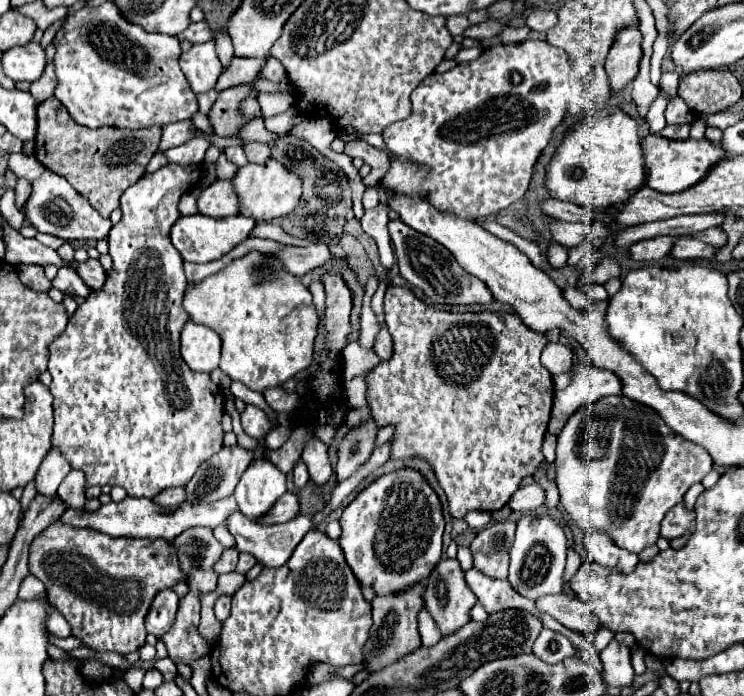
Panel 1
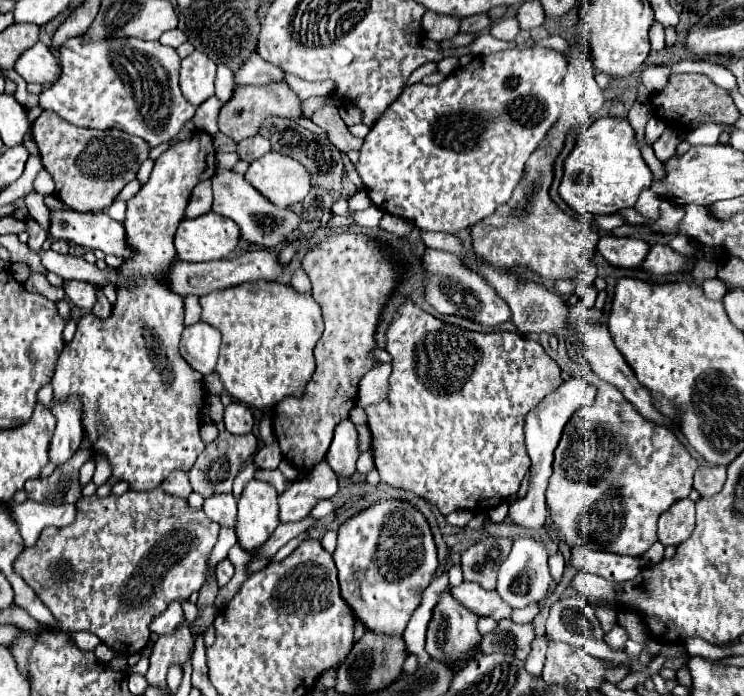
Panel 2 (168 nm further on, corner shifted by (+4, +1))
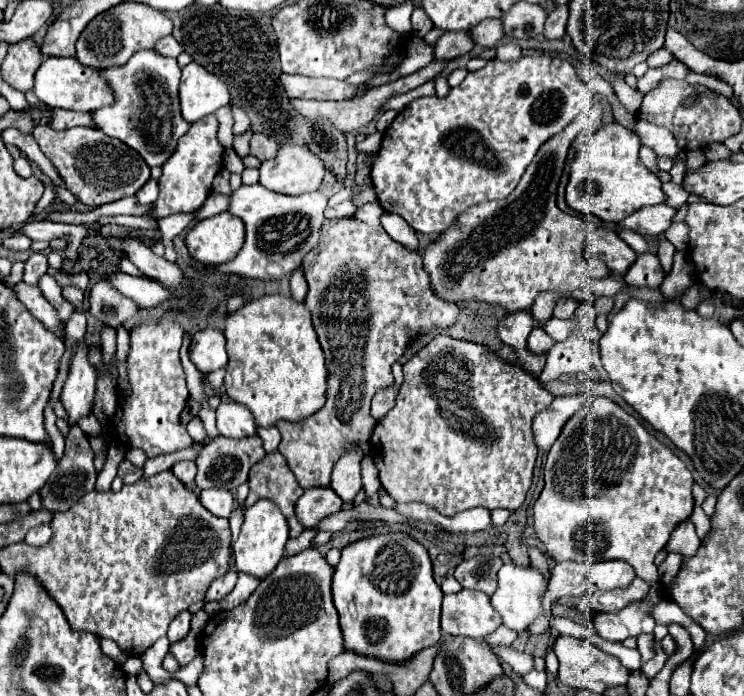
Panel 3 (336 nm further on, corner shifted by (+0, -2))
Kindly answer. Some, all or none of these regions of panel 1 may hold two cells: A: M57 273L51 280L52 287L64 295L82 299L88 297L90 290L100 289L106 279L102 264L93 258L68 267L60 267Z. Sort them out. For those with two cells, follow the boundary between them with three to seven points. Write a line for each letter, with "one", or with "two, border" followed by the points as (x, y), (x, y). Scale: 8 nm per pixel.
A: two, border (74, 265), (79, 277), (91, 289)

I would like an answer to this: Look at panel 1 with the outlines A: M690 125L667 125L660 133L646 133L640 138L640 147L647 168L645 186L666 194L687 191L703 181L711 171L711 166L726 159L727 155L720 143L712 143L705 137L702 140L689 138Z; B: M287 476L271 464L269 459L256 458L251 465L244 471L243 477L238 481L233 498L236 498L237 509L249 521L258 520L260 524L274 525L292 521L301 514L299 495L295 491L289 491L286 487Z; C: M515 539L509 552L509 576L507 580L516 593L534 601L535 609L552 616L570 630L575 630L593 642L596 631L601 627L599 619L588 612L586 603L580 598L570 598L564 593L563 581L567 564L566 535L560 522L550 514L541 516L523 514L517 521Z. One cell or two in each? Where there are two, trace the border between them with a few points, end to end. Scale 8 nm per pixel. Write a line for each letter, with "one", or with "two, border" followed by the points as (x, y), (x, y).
A: two, border (658, 133), (677, 140), (688, 138)
B: two, border (288, 491), (272, 506), (257, 519)
C: two, border (563, 592), (544, 594), (536, 597), (534, 600)

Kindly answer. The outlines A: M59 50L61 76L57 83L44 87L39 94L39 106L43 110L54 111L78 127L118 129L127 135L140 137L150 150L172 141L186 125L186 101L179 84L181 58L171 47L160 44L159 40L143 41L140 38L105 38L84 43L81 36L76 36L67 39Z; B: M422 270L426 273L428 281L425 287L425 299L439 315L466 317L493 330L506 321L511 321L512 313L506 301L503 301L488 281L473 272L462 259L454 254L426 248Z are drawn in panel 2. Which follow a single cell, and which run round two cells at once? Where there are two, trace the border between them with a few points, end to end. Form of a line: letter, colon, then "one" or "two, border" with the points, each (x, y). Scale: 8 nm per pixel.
A: one
B: one

